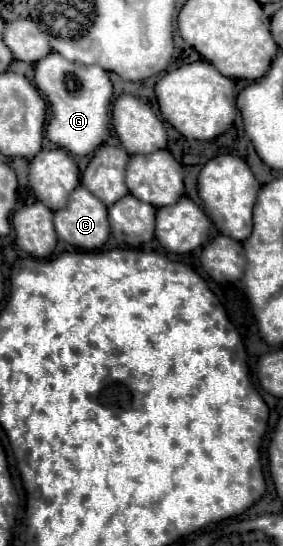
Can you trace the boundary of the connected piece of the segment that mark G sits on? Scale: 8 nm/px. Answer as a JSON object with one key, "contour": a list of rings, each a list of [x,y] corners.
{"contour":[[[51,52],[35,64],[35,84],[39,92],[43,92],[51,110],[47,138],[53,144],[73,152],[75,156],[89,156],[109,140],[113,84],[107,70],[103,70],[101,66],[75,64],[65,60],[57,52]]]}

